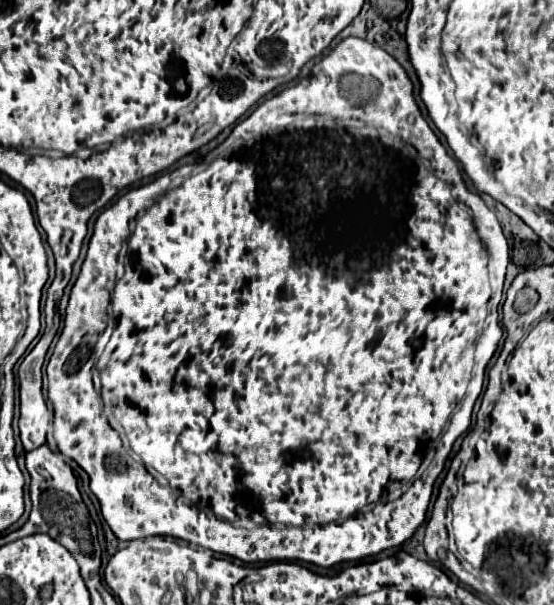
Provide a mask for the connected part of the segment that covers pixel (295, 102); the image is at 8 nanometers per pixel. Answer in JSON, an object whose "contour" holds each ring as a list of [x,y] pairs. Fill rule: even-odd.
{"contour":[[[346,38],[342,40],[336,48],[332,48],[332,52],[328,56],[324,56],[314,68],[312,68],[312,74],[304,80],[300,80],[296,86],[292,88],[286,88],[282,90],[280,94],[276,94],[274,98],[262,102],[246,120],[238,122],[234,126],[234,130],[230,132],[230,136],[218,146],[218,152],[214,150],[212,152],[212,160],[208,162],[208,166],[198,172],[198,174],[192,174],[188,176],[180,186],[174,186],[168,188],[170,180],[176,176],[174,172],[170,174],[164,174],[160,176],[158,180],[150,182],[150,184],[144,184],[144,186],[138,186],[138,188],[132,188],[130,192],[126,192],[122,198],[118,198],[116,204],[112,204],[110,208],[106,208],[98,220],[96,220],[96,226],[94,226],[94,234],[90,238],[90,244],[88,244],[88,254],[86,254],[86,260],[82,264],[82,270],[80,270],[80,276],[76,280],[76,284],[72,286],[72,292],[70,292],[70,302],[68,302],[68,308],[66,308],[66,320],[64,320],[64,330],[60,334],[60,340],[54,348],[54,354],[50,358],[46,368],[46,374],[48,378],[48,396],[54,406],[54,438],[57,443],[58,451],[68,458],[72,458],[88,476],[90,476],[90,490],[94,492],[94,496],[98,498],[100,502],[100,510],[102,510],[102,516],[106,520],[106,524],[112,528],[112,532],[116,534],[116,538],[121,541],[132,541],[139,538],[147,538],[151,536],[170,536],[173,538],[180,538],[180,540],[186,540],[190,544],[196,544],[196,546],[202,546],[202,548],[208,548],[208,550],[214,550],[218,554],[228,554],[232,558],[238,558],[242,562],[276,562],[276,560],[300,560],[300,562],[312,562],[316,566],[324,566],[324,568],[330,568],[334,564],[340,564],[340,562],[348,562],[348,560],[362,560],[366,556],[374,556],[374,554],[380,554],[382,550],[388,550],[388,548],[394,548],[394,546],[400,546],[402,542],[406,542],[408,538],[414,536],[414,532],[418,530],[418,526],[424,522],[426,518],[426,510],[428,510],[428,504],[430,504],[430,496],[432,496],[432,488],[434,488],[434,482],[438,478],[438,474],[442,472],[442,466],[444,466],[444,460],[448,458],[450,450],[452,450],[456,438],[466,432],[470,425],[470,420],[473,412],[473,408],[476,400],[480,396],[483,388],[483,382],[485,373],[487,370],[488,362],[492,358],[492,354],[496,352],[496,346],[500,342],[500,326],[498,326],[498,304],[502,299],[503,286],[506,277],[507,266],[510,261],[509,246],[506,242],[506,237],[503,233],[502,227],[496,217],[494,211],[489,209],[484,200],[475,192],[470,191],[465,187],[465,183],[461,178],[461,173],[458,172],[459,166],[454,157],[450,155],[448,150],[440,144],[440,140],[436,138],[436,134],[432,132],[432,128],[428,126],[428,122],[424,120],[418,104],[416,104],[416,98],[414,98],[414,84],[412,80],[408,78],[406,70],[382,48],[362,40],[362,38]],[[346,74],[354,74],[354,94],[346,94],[346,90],[342,88],[342,78]],[[140,210],[146,210],[142,218],[138,218],[138,224],[134,228],[132,234],[128,234],[128,222],[132,218],[138,216]],[[128,240],[128,258],[124,262],[124,267],[119,267],[121,263],[118,262],[118,252],[122,248],[122,242]],[[112,288],[116,288],[116,306],[114,306],[114,316],[116,316],[116,328],[112,332],[112,338],[106,346],[106,350],[100,354],[98,360],[92,362],[92,350],[94,350],[94,344],[98,342],[98,338],[104,332],[108,316],[108,304],[110,304],[110,296],[112,296]],[[92,370],[98,372],[98,378],[100,378],[100,394],[96,392],[94,388],[94,380],[92,380]],[[456,404],[462,404],[460,406],[460,412],[454,412]],[[105,406],[110,406],[114,418],[120,422],[120,427],[114,430],[106,416],[104,416]],[[448,420],[452,420],[452,424],[448,424],[448,432],[444,432],[444,436],[440,436],[442,428],[446,426]],[[118,431],[121,434],[126,434],[128,440],[120,440],[118,438]],[[440,436],[440,448],[436,448],[436,454],[432,458],[432,462],[428,464],[428,468],[418,476],[418,468],[424,460],[424,450]],[[122,444],[130,444],[130,450],[132,454],[126,454],[122,452]],[[146,468],[154,468],[158,470],[158,474],[162,474],[166,480],[168,480],[168,486],[160,486],[154,476],[146,470]],[[236,522],[254,522],[256,526],[254,528],[238,528],[234,526]]]}

